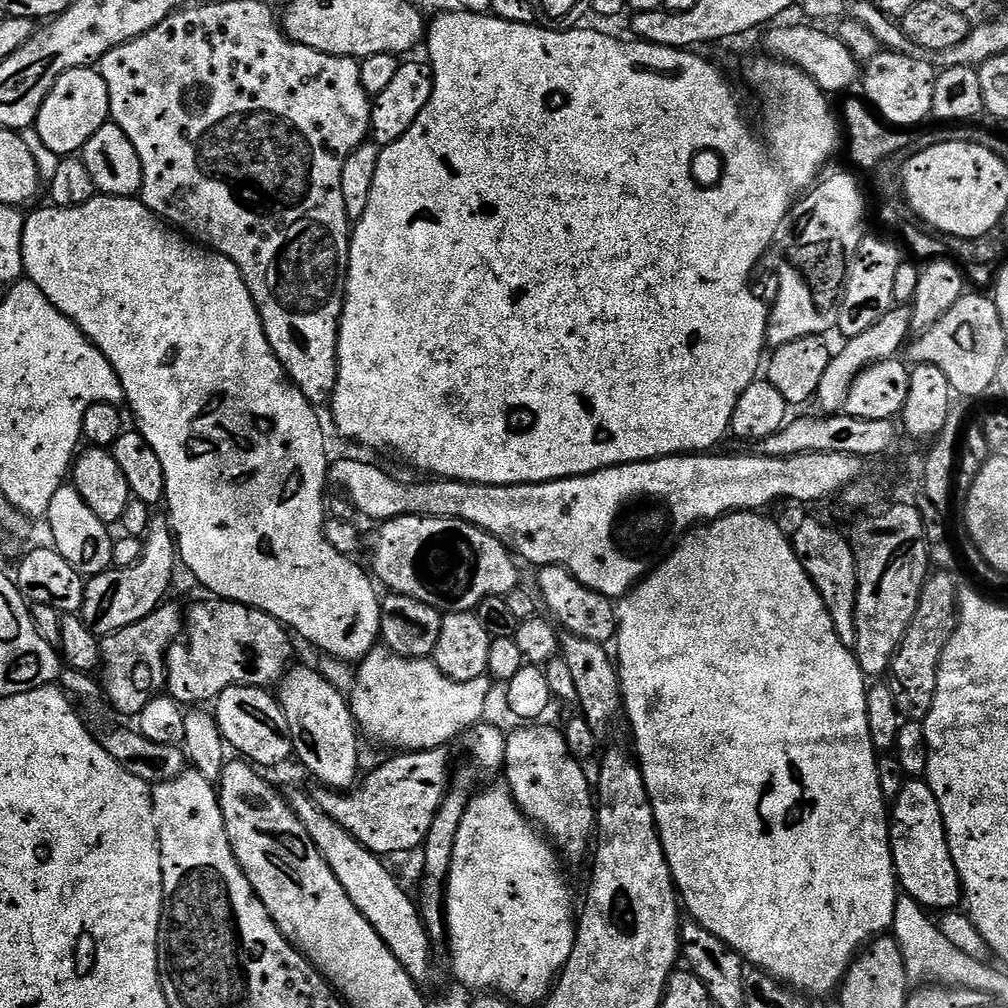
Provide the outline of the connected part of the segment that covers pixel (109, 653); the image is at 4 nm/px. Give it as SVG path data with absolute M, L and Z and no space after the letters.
M165 602L146 618L101 639L102 688L115 710L136 718L167 683L167 654L184 630L184 612Z

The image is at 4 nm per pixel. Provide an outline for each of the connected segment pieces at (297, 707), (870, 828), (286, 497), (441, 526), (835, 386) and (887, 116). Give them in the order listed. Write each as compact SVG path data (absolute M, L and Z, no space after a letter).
M289 667L278 681L278 699L286 714L295 759L300 759L305 770L313 772L323 787L351 789L361 775L361 737L349 697L339 692L315 667L299 667Z
M760 510L729 512L728 515L720 517L719 520L705 523L687 533L680 543L672 549L671 553L665 555L643 580L619 601L614 641L614 663L620 673L620 696L624 700L626 720L632 723L632 736L636 739L634 756L640 765L642 778L646 782L646 790L656 819L656 828L660 832L660 841L672 871L672 883L676 886L679 899L682 901L686 912L686 907L688 907L688 912L692 915L689 917L706 930L710 930L710 934L722 938L722 942L731 946L749 965L767 972L769 976L775 976L781 984L789 989L807 994L809 997L824 996L827 992L833 991L832 993L835 993L841 987L852 961L856 959L861 949L875 940L877 936L885 935L894 922L898 881L896 868L892 865L890 808L882 794L882 786L878 782L878 753L872 744L870 726L866 722L866 698L868 697L869 685L866 683L864 671L858 666L855 651L847 648L842 642L842 638L838 638L838 634L834 630L834 622L822 602L822 594L818 594L810 574L806 574L798 554L792 548L791 539L786 535L786 532L784 536L783 530L770 517L764 515L768 514Z
M98 194L90 202L86 202L86 206L78 206L77 208L54 208L45 206L40 208L37 212L28 212L24 217L24 237L22 238L22 258L24 259L24 273L25 277L32 280L31 283L38 289L42 290L42 294L46 294L46 298L50 298L50 302L60 313L66 314L68 318L76 322L79 327L82 324L88 324L88 331L84 333L88 337L90 343L103 354L110 362L110 366L115 370L122 382L124 398L127 407L132 408L132 412L136 415L135 427L146 438L158 455L158 462L162 463L163 473L166 474L166 491L164 491L164 500L170 510L168 520L173 531L173 536L177 541L177 553L181 565L188 567L197 579L201 589L209 588L212 591L213 597L222 600L232 600L235 604L249 604L251 608L262 610L266 614L270 614L274 619L279 620L285 628L296 632L309 645L320 649L325 656L336 657L338 660L347 662L358 662L362 660L373 648L377 647L380 640L380 600L376 592L372 589L373 581L360 568L339 568L340 563L345 563L346 558L338 550L334 550L334 546L330 546L330 542L324 533L324 525L326 523L326 500L324 504L324 488L329 487L328 470L330 467L330 455L328 456L328 444L324 441L324 428L320 425L320 416L317 405L312 404L307 398L306 394L302 394L302 390L298 390L298 386L293 380L288 378L288 373L285 372L282 362L278 362L278 358L274 354L274 350L270 346L270 342L266 338L266 330L262 318L258 314L258 310L254 306L254 298L250 294L249 287L246 286L245 279L242 278L241 271L238 270L234 262L230 262L230 258L226 258L222 253L215 252L212 249L207 249L197 243L191 242L183 233L176 231L167 223L158 219L147 206L139 199L131 196L106 196Z
M399 516L385 520L372 536L372 572L377 581L385 584L388 592L406 594L434 606L441 612L475 612L476 607L491 596L505 597L521 583L517 561L507 544L464 520L430 518L429 516Z
M895 305L882 318L878 318L874 326L862 330L862 334L847 337L843 341L844 349L833 355L832 361L826 366L826 374L822 374L822 382L814 397L815 403L820 403L819 411L824 414L839 413L848 397L848 385L855 380L857 372L883 360L899 357L902 349L909 343L913 330L911 305Z
M881 50L876 53L874 58L870 58L862 68L862 88L864 84L863 95L867 103L889 125L895 126L901 130L915 129L915 124L920 124L924 119L932 116L932 107L934 106L934 82L938 75L938 69L931 59L910 58L901 52L889 52Z

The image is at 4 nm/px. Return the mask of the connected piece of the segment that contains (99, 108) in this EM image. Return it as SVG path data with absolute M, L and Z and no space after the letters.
M95 67L75 68L58 78L41 102L36 115L34 130L50 150L61 158L79 153L86 143L103 124L110 120L110 94L106 82Z

